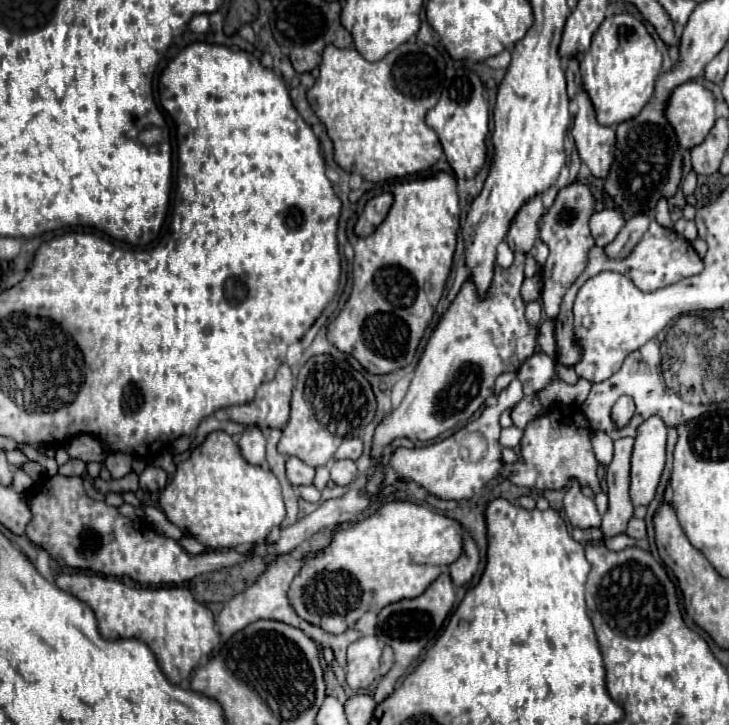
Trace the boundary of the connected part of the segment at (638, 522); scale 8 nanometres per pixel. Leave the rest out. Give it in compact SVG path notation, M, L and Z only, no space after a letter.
M633 517L633 519L629 521L627 535L629 535L629 537L635 537L635 539L645 539L645 537L647 537L645 521L643 521L643 519L637 519L637 517Z

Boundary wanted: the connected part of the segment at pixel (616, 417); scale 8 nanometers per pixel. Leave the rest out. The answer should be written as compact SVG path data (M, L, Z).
M623 395L615 405L613 405L613 423L617 427L625 427L629 423L629 419L633 417L633 399L629 399L627 395Z

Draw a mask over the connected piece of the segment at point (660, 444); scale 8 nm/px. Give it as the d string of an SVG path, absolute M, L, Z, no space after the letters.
M653 415L637 427L635 449L631 457L631 501L633 505L649 505L655 497L665 467L667 425Z

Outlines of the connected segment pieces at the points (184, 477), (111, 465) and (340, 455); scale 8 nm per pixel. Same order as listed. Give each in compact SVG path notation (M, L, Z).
M223 431L209 433L205 443L193 449L187 461L177 465L177 473L163 489L159 505L173 525L207 549L235 549L239 545L263 543L269 531L285 519L277 477L263 467L249 465L235 441Z
M109 453L101 465L111 473L113 479L123 479L131 471L133 457L127 453Z
M357 437L357 439L347 439L345 443L341 443L341 447L337 449L335 453L335 459L353 459L357 461L363 453L363 439Z

